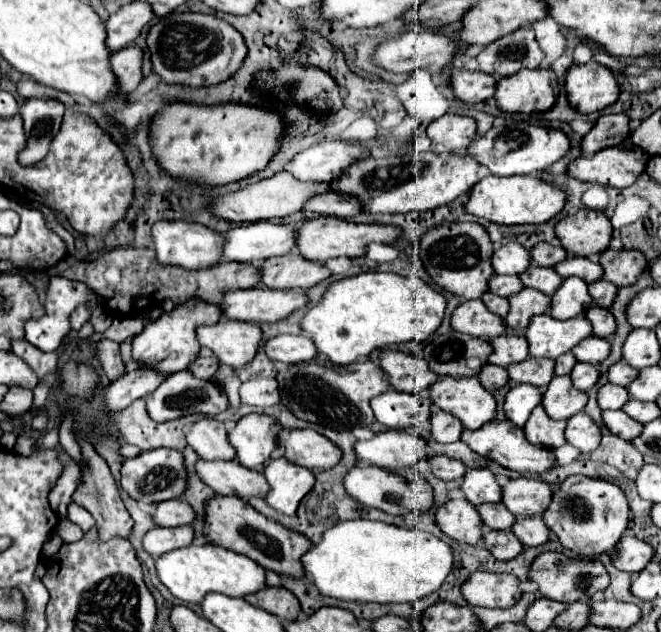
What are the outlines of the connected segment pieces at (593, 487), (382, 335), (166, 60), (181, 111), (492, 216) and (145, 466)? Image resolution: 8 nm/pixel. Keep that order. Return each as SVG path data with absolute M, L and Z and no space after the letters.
M582 475L568 477L552 497L544 513L544 523L558 535L560 543L582 557L596 557L614 549L628 529L628 501L622 489L604 479L590 479Z
M368 271L332 283L322 301L308 309L302 331L316 343L318 351L336 365L356 363L372 351L408 341L426 341L444 319L446 299L418 277Z
M192 11L172 13L156 21L148 33L148 47L154 71L164 83L182 83L192 87L218 85L224 79L230 79L230 75L234 75L242 65L242 59L246 59L248 51L244 37L224 19Z
M166 103L154 115L154 121L146 127L146 143L152 157L158 161L168 175L178 175L178 179L190 179L190 183L220 187L248 179L250 175L266 169L270 159L276 155L286 131L286 121L278 111L246 105L246 103L218 103L214 107L198 107L198 103Z
M486 175L472 187L466 211L498 225L520 225L520 223L538 225L556 217L564 209L564 203L566 193L550 183L544 183L542 179L534 179L530 175L512 175L512 177Z
M152 449L140 453L134 459L126 459L126 463L122 465L122 489L136 501L154 505L160 501L176 499L186 493L186 487L188 487L188 473L180 451Z

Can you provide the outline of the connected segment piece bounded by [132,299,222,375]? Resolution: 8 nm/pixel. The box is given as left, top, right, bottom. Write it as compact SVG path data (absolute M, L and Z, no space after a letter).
M190 299L190 303L176 305L170 313L162 313L156 321L150 321L144 327L144 331L134 337L132 357L166 375L188 369L188 365L194 363L194 359L200 353L200 343L196 339L196 327L218 323L220 319L222 319L222 309L220 305L214 305L214 303L198 303L198 299Z

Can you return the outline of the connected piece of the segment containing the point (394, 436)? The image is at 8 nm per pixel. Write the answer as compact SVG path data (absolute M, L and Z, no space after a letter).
M382 431L370 441L356 443L356 455L360 461L382 467L382 469L402 469L416 465L418 461L428 461L426 439L408 431Z

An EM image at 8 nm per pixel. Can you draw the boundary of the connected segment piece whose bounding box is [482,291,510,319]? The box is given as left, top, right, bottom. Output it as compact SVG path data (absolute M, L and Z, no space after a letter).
M484 293L482 295L482 301L484 301L484 305L492 311L492 313L496 313L496 315L500 315L502 319L508 315L508 309L510 309L510 303L508 303L508 299L504 299L504 297L498 297L498 295L494 295L494 293Z

